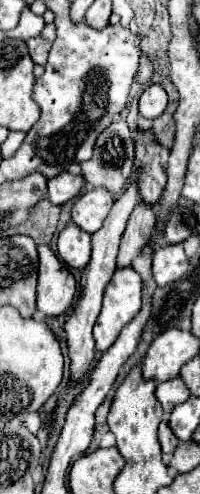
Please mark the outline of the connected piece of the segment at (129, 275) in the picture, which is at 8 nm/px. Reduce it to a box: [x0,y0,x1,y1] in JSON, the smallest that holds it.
[94,268,142,350]

